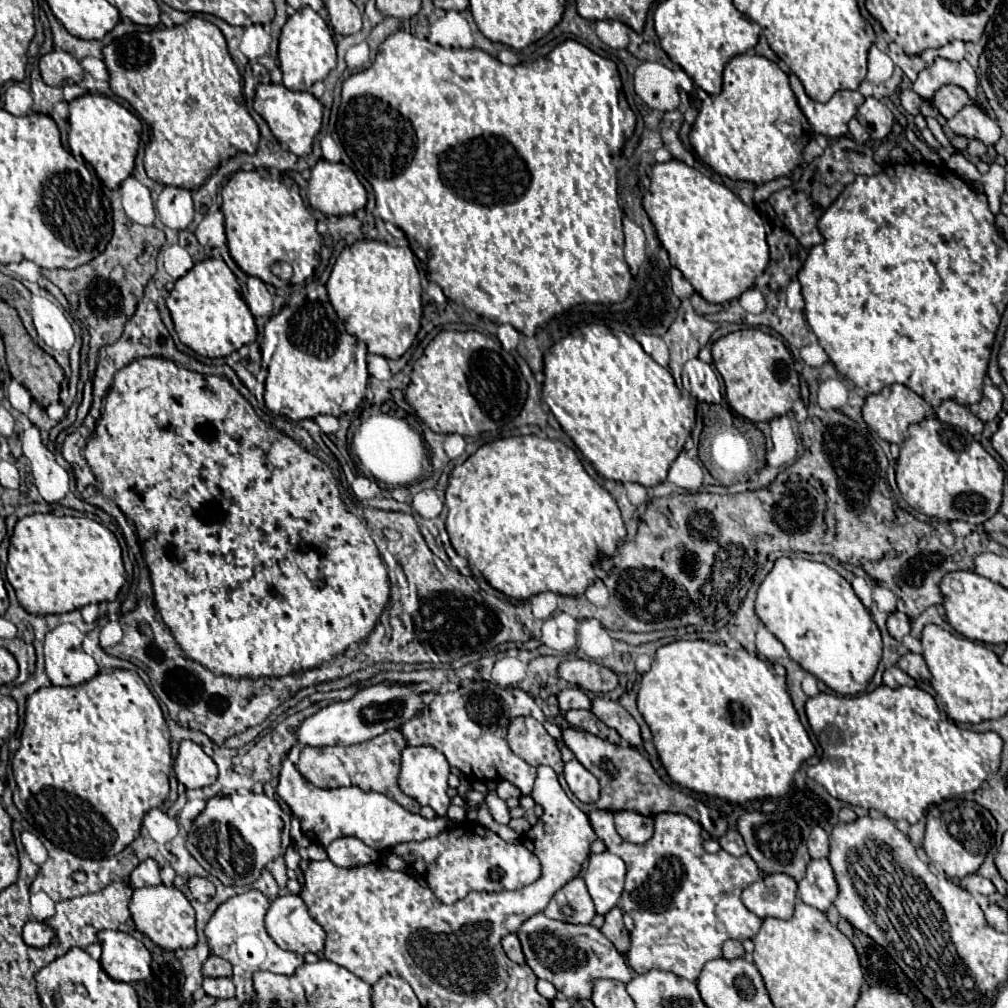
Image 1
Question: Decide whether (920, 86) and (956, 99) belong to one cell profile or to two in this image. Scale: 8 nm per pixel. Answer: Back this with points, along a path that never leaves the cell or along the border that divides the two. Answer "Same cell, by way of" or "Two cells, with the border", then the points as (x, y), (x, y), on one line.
Two cells, with the border (931, 101), (931, 99), (934, 97), (934, 94), (936, 93), (936, 90), (939, 90), (942, 86), (948, 84), (959, 86), (971, 95)

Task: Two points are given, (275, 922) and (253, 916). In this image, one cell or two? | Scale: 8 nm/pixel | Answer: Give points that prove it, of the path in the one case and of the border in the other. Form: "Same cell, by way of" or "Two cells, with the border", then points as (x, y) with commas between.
Two cells, with the border (271, 902), (265, 917), (265, 927), (270, 938), (280, 948), (303, 955)

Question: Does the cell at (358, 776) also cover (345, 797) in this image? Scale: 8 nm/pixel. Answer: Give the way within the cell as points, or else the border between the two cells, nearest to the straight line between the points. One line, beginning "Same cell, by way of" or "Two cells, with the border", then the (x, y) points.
Two cells, with the border (298, 770), (308, 782), (311, 782), (318, 788), (332, 789), (355, 786), (365, 791), (381, 792), (386, 794), (388, 798), (396, 800), (403, 808)

